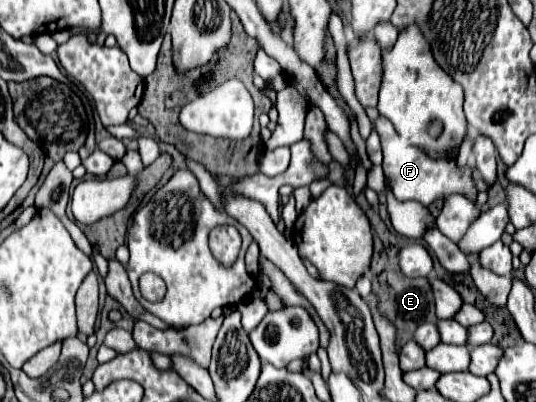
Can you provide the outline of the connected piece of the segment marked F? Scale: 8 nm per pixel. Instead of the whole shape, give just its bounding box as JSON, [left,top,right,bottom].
[374,117,476,205]

